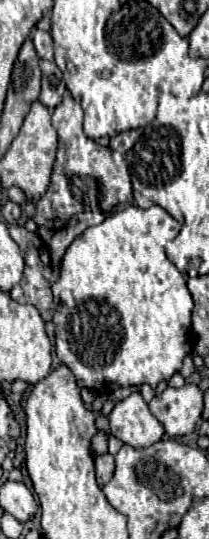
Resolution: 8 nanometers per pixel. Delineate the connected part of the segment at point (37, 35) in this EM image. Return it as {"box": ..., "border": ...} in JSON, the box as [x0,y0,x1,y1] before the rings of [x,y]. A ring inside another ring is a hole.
{"box":[32,28,54,60],"border":[[[34,28],[34,32],[32,32],[32,42],[34,42],[36,54],[38,54],[40,58],[54,60],[54,58],[52,58],[52,36],[50,36],[50,32],[40,30],[40,28]]]}

